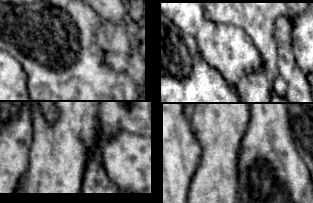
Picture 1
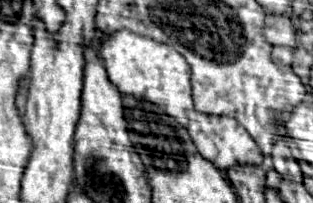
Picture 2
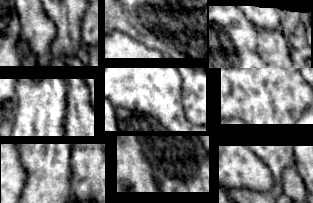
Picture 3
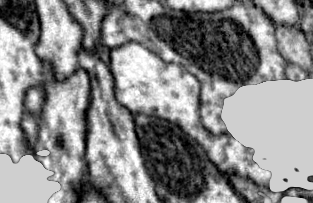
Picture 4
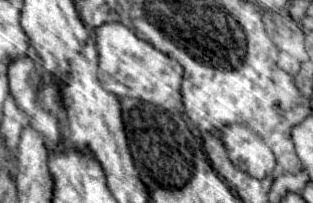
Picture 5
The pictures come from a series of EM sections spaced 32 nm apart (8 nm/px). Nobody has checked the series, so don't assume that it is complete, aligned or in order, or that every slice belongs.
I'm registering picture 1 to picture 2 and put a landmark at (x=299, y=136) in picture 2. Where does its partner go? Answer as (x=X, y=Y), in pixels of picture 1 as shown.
(x=306, y=47)

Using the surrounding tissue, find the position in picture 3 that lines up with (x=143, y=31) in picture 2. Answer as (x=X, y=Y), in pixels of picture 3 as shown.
(x=136, y=35)

